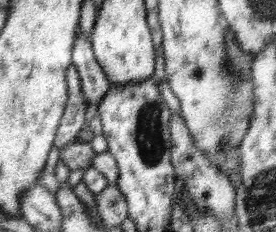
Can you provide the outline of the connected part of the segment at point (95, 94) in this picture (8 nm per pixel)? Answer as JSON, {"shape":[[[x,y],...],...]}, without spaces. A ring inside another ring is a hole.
{"shape":[[[76,32],[74,46],[72,46],[72,64],[78,70],[82,93],[86,97],[87,105],[98,107],[106,91],[110,89],[111,82],[94,56],[90,45],[90,35],[82,35],[84,33]]]}

